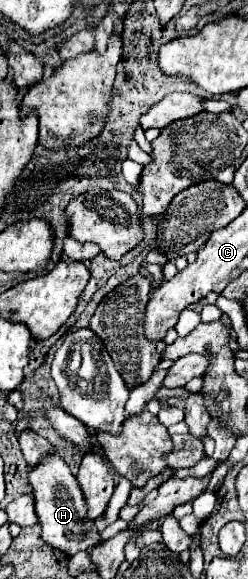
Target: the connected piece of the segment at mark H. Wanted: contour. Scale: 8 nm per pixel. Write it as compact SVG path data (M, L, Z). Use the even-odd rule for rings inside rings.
M50 452L40 458L40 462L28 472L28 484L34 490L36 514L46 544L62 550L64 554L76 554L78 550L90 550L100 542L100 534L94 530L94 522L86 520L84 498L80 494L76 476L70 472L68 464L58 456L58 452Z

